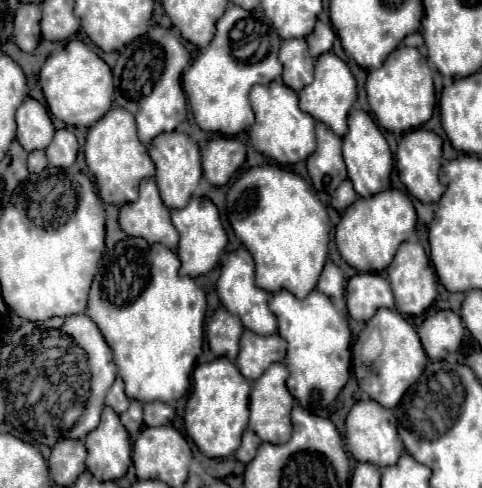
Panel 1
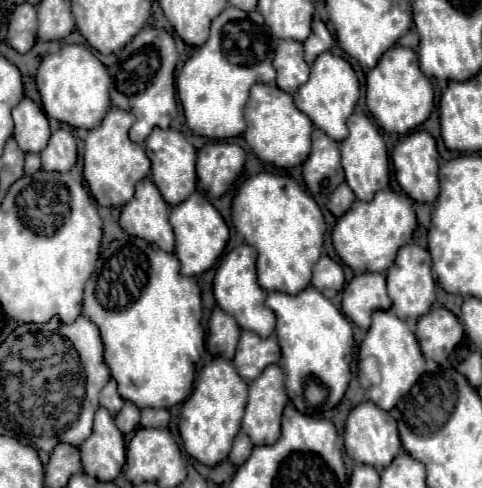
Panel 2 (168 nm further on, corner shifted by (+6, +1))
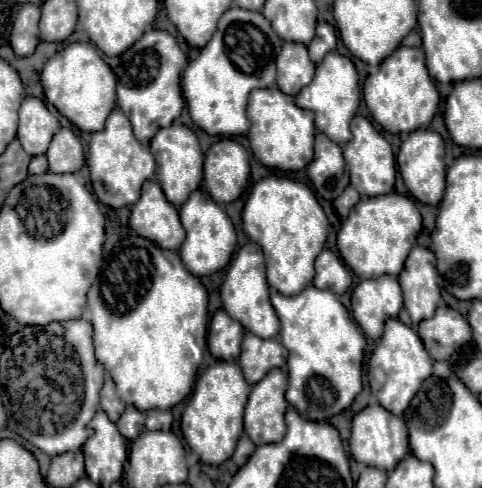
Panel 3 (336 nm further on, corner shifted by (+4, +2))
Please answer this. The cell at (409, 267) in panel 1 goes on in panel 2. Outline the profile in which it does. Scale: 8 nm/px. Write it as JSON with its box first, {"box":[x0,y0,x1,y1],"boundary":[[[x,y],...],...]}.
{"box":[386,245,434,319],"boundary":[[[402,245],[396,253],[392,267],[386,273],[388,293],[392,297],[392,311],[400,319],[422,317],[434,303],[434,277],[430,271],[430,253],[420,245]]]}

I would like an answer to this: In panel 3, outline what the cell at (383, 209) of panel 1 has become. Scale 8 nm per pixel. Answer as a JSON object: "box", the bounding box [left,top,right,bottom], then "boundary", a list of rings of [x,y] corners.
{"box":[338,192,422,278],"boundary":[[[396,192],[388,196],[364,198],[352,208],[338,232],[338,252],[360,278],[380,278],[386,274],[398,276],[404,268],[408,252],[416,244],[420,228],[422,218],[412,198]]]}

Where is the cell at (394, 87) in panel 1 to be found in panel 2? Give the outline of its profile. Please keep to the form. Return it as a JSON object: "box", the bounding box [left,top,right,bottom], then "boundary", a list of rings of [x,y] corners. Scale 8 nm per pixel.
{"box":[366,45,434,133],"boundary":[[[394,45],[388,49],[378,65],[366,75],[366,105],[376,119],[376,123],[386,133],[410,133],[414,127],[422,125],[434,107],[434,89],[430,79],[418,67],[418,55],[408,49]]]}

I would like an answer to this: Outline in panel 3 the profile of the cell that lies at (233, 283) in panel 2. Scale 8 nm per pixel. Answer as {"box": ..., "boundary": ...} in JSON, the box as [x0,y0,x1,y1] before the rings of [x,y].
{"box":[220,242,280,338],"boundary":[[[254,242],[244,244],[236,258],[230,262],[226,278],[220,286],[220,296],[224,310],[244,324],[244,328],[260,338],[276,338],[280,332],[280,320],[276,316],[276,310],[272,308],[268,300],[268,282],[266,282],[266,266],[264,266],[264,254],[262,248]]]}

